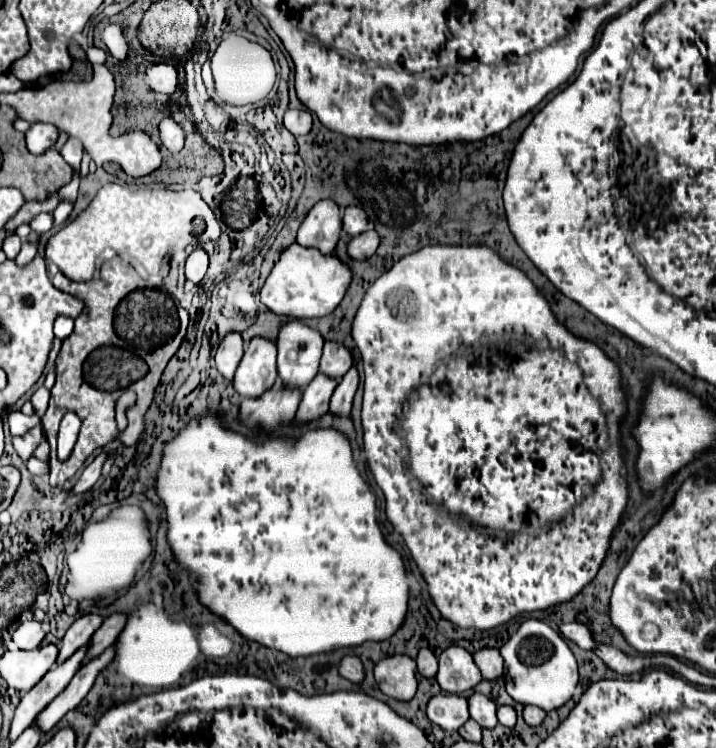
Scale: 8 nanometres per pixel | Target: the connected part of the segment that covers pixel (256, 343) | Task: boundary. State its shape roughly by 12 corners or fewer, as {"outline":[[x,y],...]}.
{"outline":[[251,339],[233,387],[241,397],[277,381],[277,347]]}

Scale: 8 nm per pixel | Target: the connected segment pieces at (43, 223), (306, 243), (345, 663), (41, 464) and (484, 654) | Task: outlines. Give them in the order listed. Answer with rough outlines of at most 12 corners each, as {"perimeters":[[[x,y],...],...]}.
{"perimeters":[[[37,215],[29,225],[35,233],[47,233],[53,227],[53,217]],[[319,201],[299,227],[297,243],[335,249],[341,233],[339,207]],[[343,655],[341,673],[355,683],[363,679],[363,663],[357,655]],[[35,457],[27,461],[31,475],[47,477],[47,463]],[[499,649],[473,653],[483,679],[503,677],[503,659]]]}

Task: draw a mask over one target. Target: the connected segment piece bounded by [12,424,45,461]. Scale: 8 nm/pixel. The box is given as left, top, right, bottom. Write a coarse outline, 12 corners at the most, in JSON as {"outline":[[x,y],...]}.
{"outline":[[38,424],[25,435],[14,436],[12,443],[23,461],[33,455],[44,438]]}

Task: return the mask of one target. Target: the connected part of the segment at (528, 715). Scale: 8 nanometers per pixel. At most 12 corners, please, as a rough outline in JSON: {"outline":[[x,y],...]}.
{"outline":[[527,705],[523,719],[531,727],[539,727],[547,711]]}

